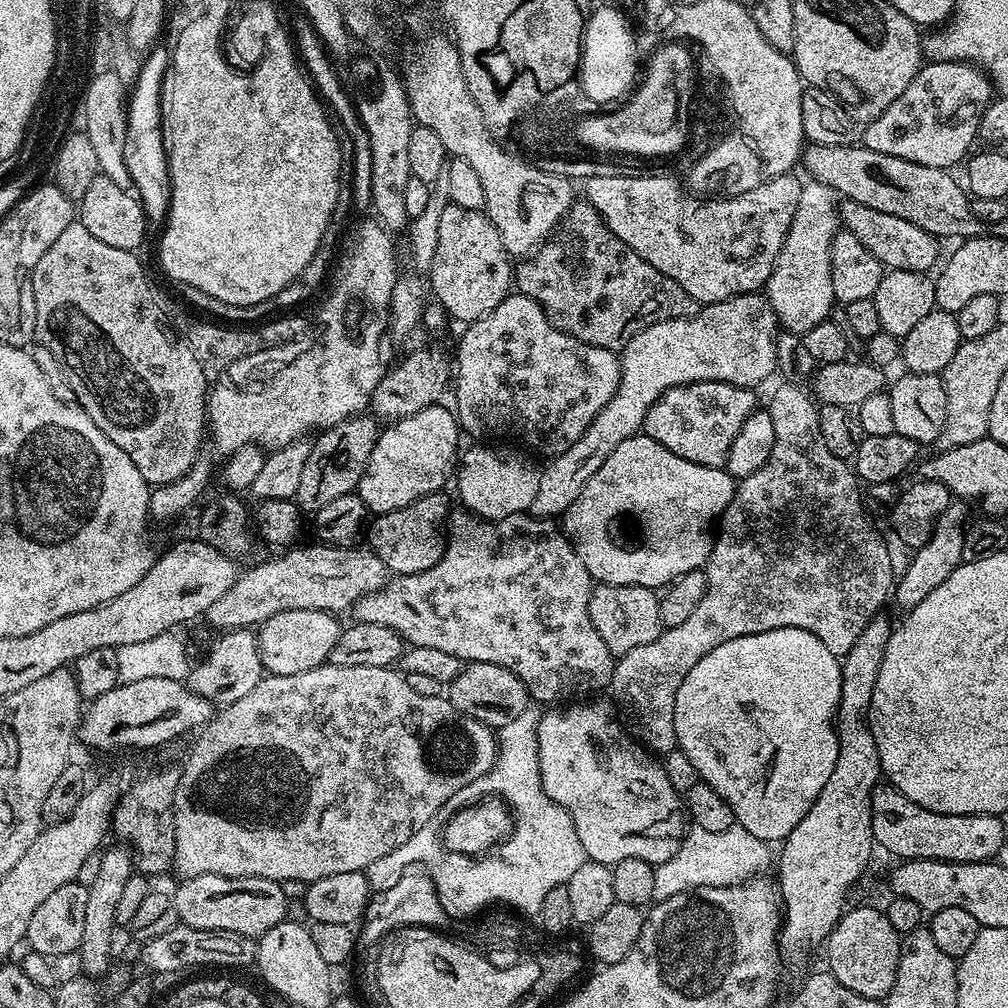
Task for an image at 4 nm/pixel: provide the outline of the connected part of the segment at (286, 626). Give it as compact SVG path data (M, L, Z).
M286 610L263 620L255 633L263 671L285 676L322 666L331 657L342 631L342 624L336 620L339 619L333 613L318 610Z

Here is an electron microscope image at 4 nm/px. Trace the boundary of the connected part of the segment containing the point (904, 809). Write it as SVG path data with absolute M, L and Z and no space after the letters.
M887 782L877 783L870 798L870 818L872 819L872 839L892 856L906 860L948 860L951 864L983 864L991 861L1004 844L1004 824L999 815L959 816L958 814L938 814L910 802L906 794Z

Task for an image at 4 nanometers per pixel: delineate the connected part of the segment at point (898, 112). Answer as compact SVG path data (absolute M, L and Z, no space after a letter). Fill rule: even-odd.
M933 60L921 67L910 86L886 106L882 115L863 125L863 147L922 166L952 170L960 159L961 163L973 151L980 116L993 99L994 89L987 75L975 64Z

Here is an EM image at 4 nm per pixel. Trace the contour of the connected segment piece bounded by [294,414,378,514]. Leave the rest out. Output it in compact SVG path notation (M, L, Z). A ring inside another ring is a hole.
M371 415L354 416L351 420L344 420L325 431L321 435L324 437L317 444L315 442L311 445L311 452L306 458L294 497L297 509L304 511L305 508L308 514L315 514L322 510L322 506L334 502L334 498L342 498L342 494L350 494L359 489L360 480L368 470L370 454L376 445L378 427L376 428L375 423L377 424L377 421Z

